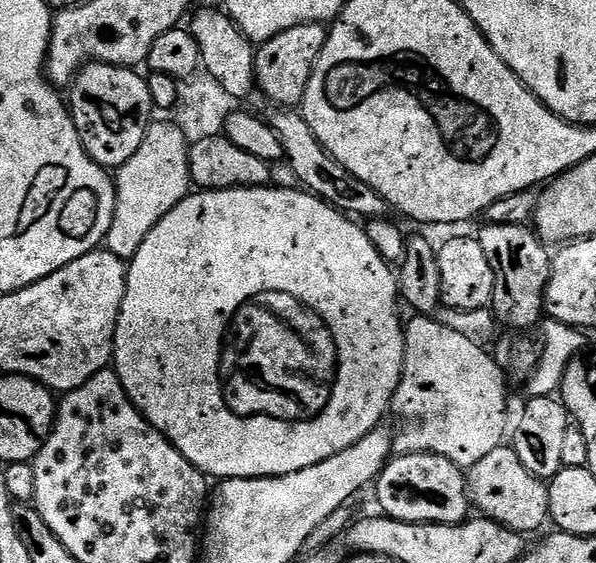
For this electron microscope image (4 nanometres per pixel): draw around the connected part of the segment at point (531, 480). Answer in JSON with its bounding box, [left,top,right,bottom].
[468,444,550,536]

